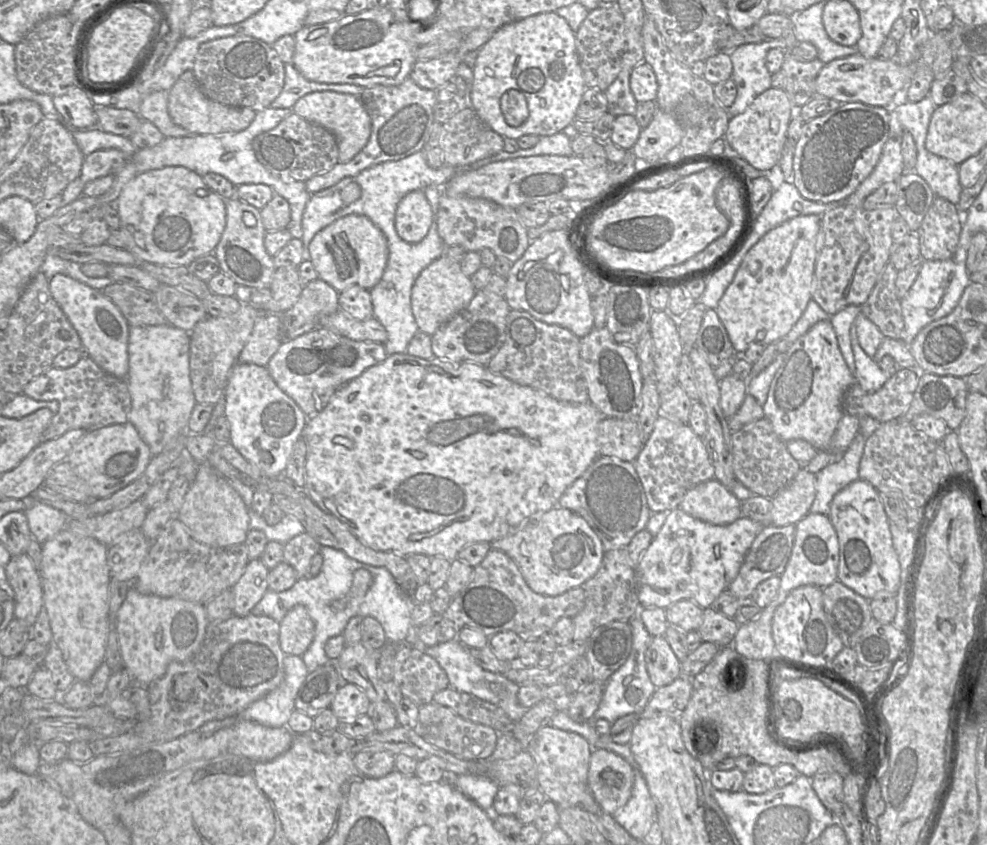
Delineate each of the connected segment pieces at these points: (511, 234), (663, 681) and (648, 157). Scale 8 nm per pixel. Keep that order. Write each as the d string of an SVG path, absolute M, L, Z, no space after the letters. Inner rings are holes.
M440 196L436 212L438 234L445 245L458 245L468 251L480 252L488 248L497 257L515 263L530 244L528 229L523 225L516 209L501 206L483 198Z
M664 636L651 638L645 662L650 680L657 688L672 683L681 675L681 663Z
M658 108L650 124L642 129L632 151L636 158L656 163L678 146L682 137L683 129L676 118Z

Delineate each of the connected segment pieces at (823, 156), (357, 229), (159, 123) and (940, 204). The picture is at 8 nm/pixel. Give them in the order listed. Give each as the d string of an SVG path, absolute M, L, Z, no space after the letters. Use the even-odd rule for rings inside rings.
M861 102L843 103L838 109L805 122L794 151L794 182L808 200L842 203L872 173L889 133L889 109Z
M347 215L320 230L309 243L310 260L324 280L339 293L351 286L372 289L381 280L389 250L382 231L366 216Z
M155 91L148 94L146 97L143 98L141 101L137 113L141 118L147 119L152 122L162 133L164 136L189 136L194 133L191 133L187 129L179 126L178 124L174 123L171 119L169 112L168 112L168 91Z
M936 197L915 233L919 239L921 259L943 261L956 251L962 230L963 215L946 199Z

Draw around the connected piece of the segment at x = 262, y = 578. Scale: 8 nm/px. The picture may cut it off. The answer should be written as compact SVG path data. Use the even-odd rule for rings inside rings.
M259 558L248 562L240 579L232 586L232 588L230 588L234 597L234 616L246 616L250 614L252 608L261 600L268 590L268 574L269 569Z

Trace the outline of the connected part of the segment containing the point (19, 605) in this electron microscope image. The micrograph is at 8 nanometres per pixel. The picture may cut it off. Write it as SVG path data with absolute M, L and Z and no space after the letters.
M26 553L12 557L4 569L15 595L14 618L32 626L44 607L41 575Z

